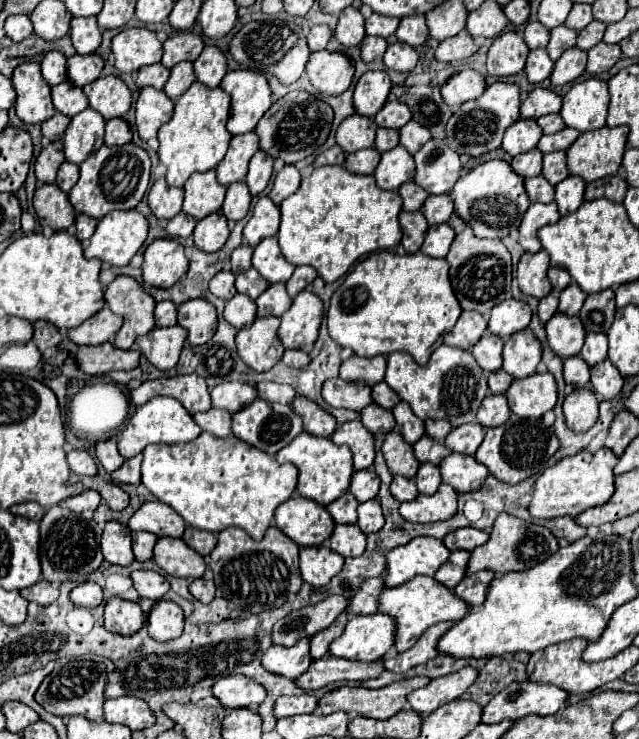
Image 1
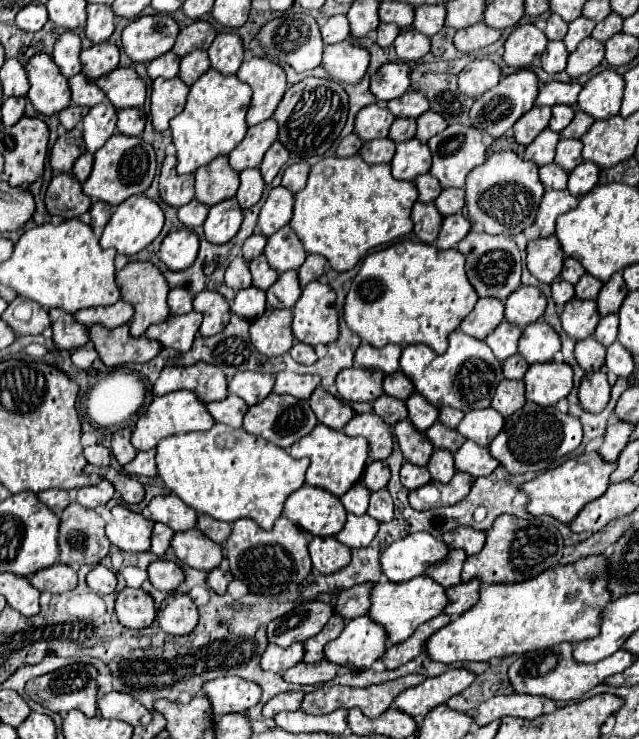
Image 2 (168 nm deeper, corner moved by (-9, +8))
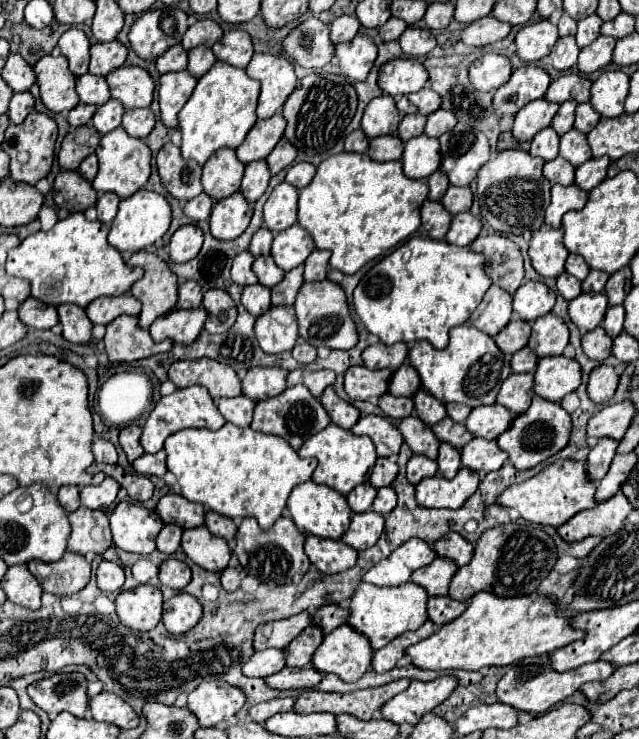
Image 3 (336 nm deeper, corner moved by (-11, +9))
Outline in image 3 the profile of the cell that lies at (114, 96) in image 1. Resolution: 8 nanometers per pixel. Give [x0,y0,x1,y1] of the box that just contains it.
[107,67,155,109]

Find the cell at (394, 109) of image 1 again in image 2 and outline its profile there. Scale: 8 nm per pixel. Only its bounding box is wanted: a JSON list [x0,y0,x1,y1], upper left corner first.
[387,92,429,118]

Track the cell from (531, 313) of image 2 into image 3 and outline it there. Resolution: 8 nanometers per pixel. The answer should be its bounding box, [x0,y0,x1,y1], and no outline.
[513,281,555,321]

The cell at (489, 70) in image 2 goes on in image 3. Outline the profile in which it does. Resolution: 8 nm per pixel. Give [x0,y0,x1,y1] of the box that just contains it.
[469,53,513,91]

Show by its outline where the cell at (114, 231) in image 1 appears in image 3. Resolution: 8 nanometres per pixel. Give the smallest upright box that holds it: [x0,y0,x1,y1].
[109,189,171,251]

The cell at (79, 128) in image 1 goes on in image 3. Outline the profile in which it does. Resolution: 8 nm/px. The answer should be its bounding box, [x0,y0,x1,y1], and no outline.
[93,99,125,135]

